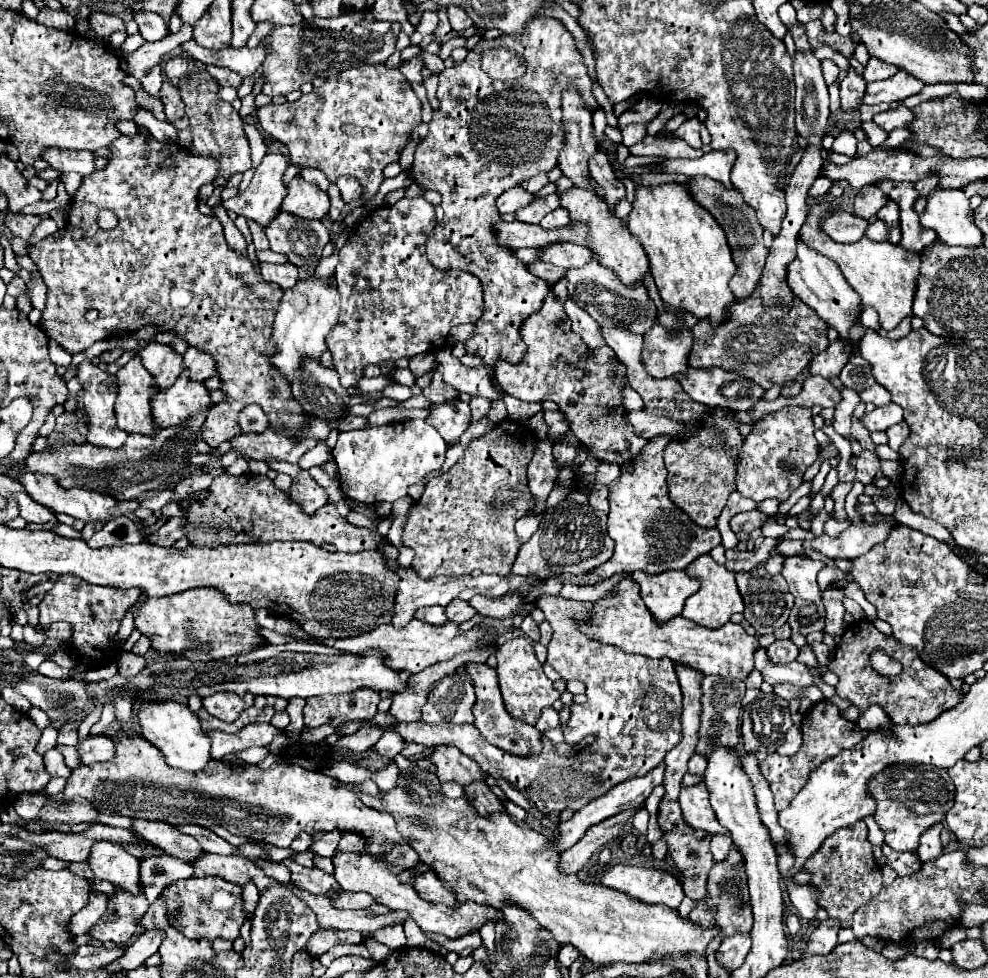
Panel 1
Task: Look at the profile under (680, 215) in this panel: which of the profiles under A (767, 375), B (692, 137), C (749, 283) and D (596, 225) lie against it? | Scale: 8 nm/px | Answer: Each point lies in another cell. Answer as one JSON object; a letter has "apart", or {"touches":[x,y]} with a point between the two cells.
{"A":{"touches":[724,322]},"B":"apart","C":{"touches":[725,236]},"D":{"touches":[640,245]}}

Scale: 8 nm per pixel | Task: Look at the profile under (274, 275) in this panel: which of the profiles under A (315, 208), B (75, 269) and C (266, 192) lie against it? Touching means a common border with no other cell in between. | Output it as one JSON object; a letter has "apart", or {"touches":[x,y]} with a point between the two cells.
{"A":"apart","B":{"touches":[270,281]},"C":"apart"}

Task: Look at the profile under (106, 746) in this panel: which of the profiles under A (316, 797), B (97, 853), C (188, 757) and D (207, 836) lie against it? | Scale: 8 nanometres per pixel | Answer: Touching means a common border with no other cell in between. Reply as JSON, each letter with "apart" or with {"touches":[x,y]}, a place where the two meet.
{"A":{"touches":[99,762]},"B":"apart","C":"apart","D":"apart"}

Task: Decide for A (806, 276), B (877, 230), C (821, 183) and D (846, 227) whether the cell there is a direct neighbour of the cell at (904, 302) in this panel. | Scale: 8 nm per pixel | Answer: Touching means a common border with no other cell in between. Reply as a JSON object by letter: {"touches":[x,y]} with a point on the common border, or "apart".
{"A":{"touches":[838,269]},"B":{"touches":[874,240]},"C":{"touches":[818,197]},"D":{"touches":[831,237]}}

